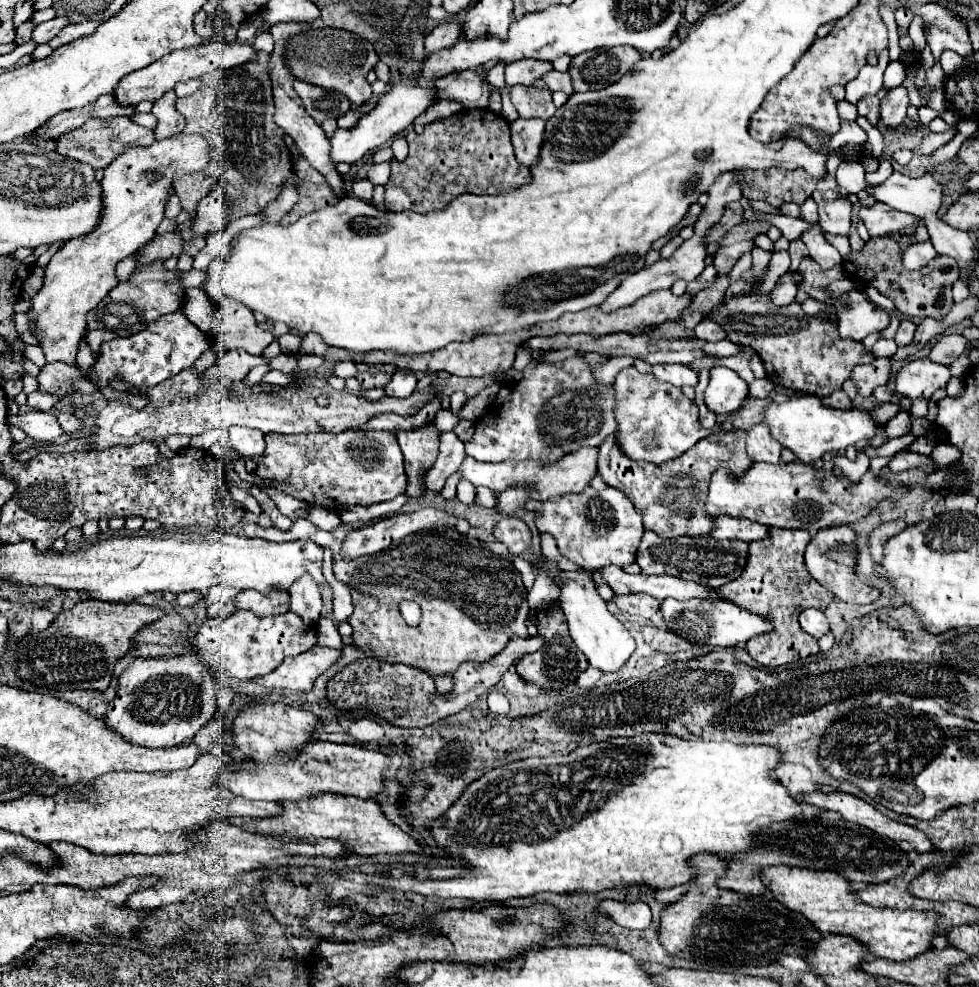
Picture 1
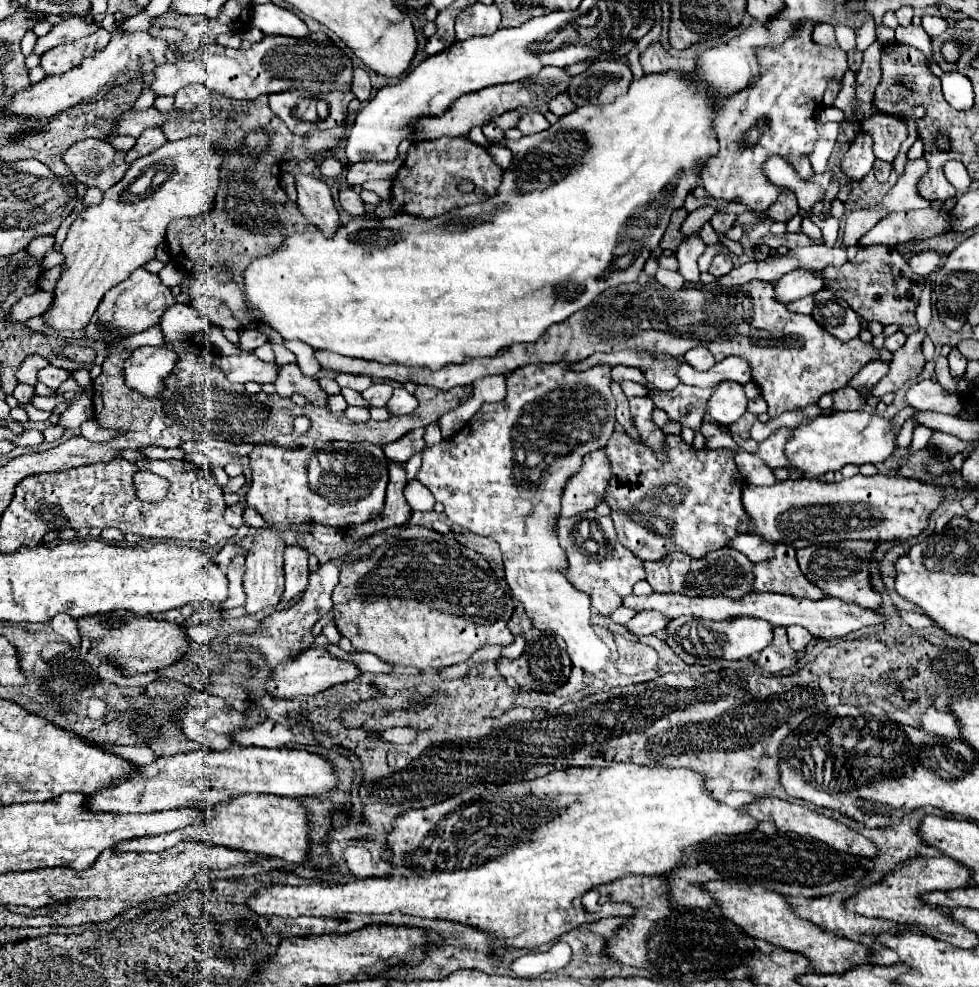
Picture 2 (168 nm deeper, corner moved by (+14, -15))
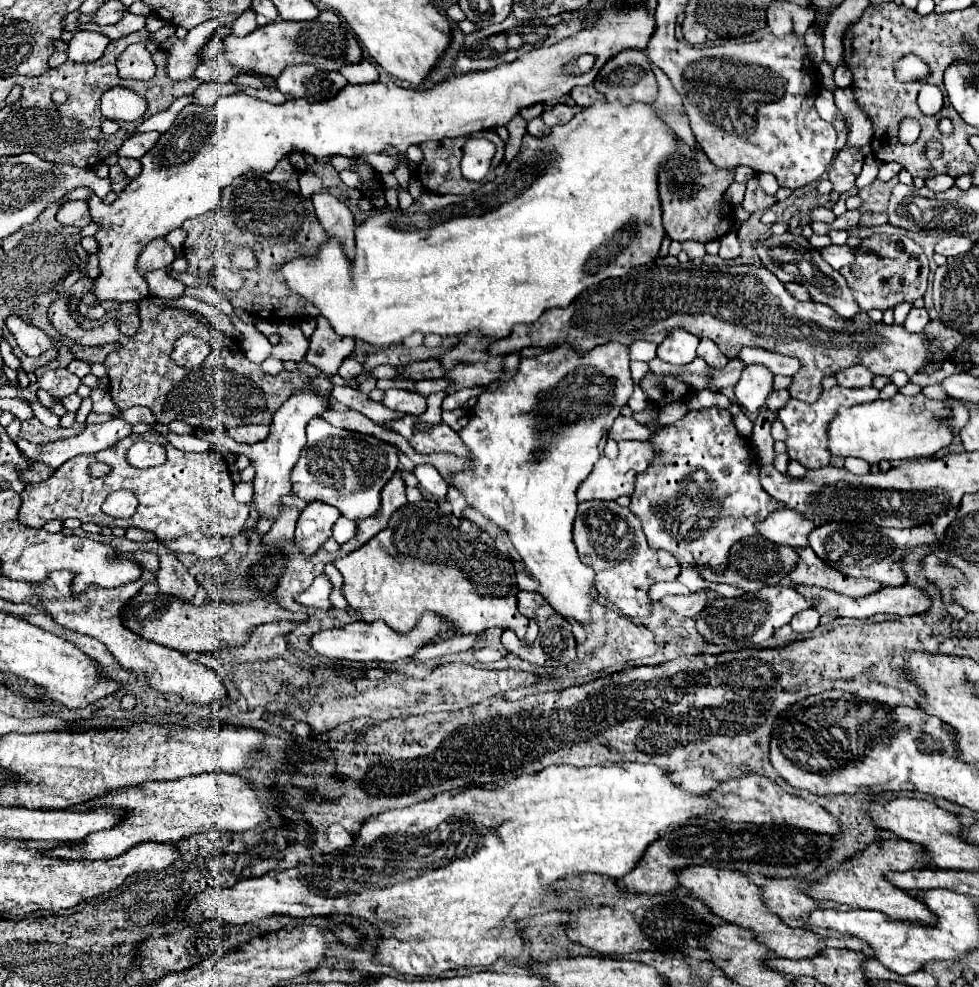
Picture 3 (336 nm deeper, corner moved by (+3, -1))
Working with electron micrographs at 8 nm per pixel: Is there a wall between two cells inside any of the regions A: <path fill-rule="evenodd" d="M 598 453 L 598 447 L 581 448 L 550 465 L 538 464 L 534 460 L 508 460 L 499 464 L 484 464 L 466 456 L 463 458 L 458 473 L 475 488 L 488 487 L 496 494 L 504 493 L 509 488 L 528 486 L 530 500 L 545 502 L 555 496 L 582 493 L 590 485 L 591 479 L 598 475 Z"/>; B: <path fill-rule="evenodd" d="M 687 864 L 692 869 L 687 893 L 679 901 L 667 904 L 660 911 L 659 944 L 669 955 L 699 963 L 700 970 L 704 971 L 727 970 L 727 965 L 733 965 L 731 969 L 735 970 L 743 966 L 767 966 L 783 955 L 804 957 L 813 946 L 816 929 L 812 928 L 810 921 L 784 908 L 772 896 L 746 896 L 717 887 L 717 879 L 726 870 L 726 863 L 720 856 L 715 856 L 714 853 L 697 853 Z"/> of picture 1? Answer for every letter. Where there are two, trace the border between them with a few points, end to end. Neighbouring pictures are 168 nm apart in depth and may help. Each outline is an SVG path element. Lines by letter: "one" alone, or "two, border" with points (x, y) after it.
A: one
B: one

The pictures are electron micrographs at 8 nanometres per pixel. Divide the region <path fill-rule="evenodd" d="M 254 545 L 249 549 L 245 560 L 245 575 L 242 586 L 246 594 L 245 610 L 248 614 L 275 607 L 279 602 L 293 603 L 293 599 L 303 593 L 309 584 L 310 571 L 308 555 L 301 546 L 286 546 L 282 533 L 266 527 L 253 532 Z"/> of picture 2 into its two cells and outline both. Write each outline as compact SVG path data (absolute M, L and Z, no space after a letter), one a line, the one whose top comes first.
M266 527L264 530L253 532L254 545L249 549L245 560L245 575L243 575L242 586L246 594L245 610L248 614L264 610L264 608L275 607L279 604L284 589L284 552L286 544L282 533Z
M286 546L284 552L284 589L280 598L285 604L303 593L309 584L308 555L301 546Z

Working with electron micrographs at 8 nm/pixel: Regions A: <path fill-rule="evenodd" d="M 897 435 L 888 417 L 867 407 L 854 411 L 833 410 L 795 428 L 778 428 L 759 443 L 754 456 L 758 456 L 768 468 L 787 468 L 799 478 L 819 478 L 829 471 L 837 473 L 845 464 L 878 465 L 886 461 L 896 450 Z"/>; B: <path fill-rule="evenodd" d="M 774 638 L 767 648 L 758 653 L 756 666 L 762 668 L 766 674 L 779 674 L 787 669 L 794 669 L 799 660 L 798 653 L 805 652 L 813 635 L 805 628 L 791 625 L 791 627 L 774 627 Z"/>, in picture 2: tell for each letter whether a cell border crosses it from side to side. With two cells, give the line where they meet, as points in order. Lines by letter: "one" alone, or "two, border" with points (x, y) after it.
A: two, border (788, 429), (786, 440), (783, 444), (784, 456), (802, 476)
B: two, border (786, 629), (785, 633), (788, 643), (798, 652)

